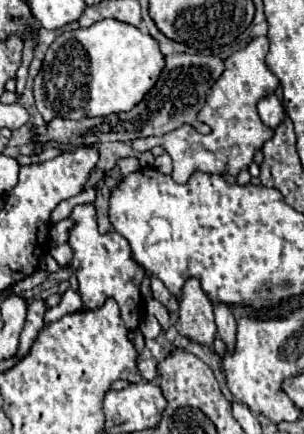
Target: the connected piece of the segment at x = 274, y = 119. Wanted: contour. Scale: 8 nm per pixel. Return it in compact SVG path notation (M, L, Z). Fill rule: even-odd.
M270 94L258 102L258 114L268 128L276 128L282 122L284 108L282 102L276 98L276 94Z

